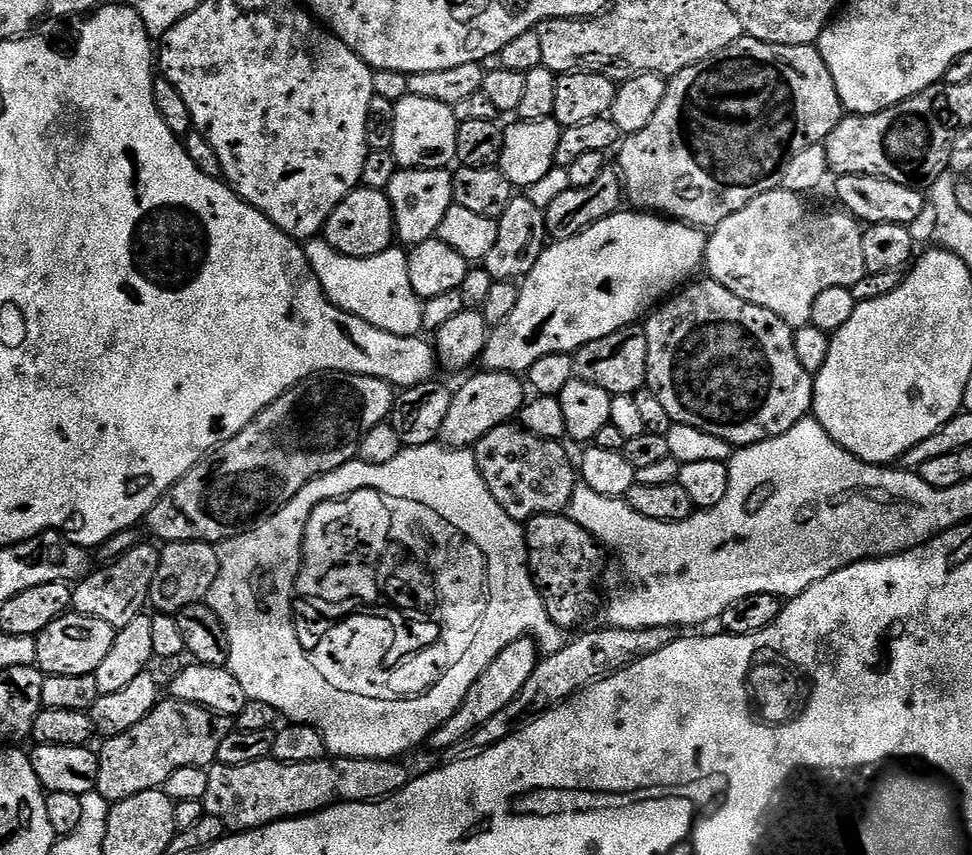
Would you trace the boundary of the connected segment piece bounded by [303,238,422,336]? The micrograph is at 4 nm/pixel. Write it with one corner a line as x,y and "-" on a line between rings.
313,238
303,245
304,257
312,275
318,278
328,301
344,312
354,314
376,328
399,336
414,336
422,329
422,301
410,286
408,257
399,247
370,258
350,258
338,254
322,238

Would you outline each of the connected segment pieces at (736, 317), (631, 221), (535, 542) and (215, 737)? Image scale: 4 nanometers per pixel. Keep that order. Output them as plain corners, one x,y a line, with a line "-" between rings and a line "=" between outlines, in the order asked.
703,279
681,287
647,317
643,325
648,347
646,388
662,402
673,424
706,430
733,446
760,444
786,434
811,413
814,383
813,373
802,370
794,354
793,328
778,314
738,298
717,280
=
640,210
615,212
602,222
591,224
574,238
549,243
542,258
538,258
538,266
534,266
520,284
518,306
514,306
510,318
489,331
483,367
490,372
524,374
546,354
571,354
586,346
586,342
594,342
594,338
606,338
606,334
614,334
614,330
637,323
641,319
639,316
645,315
644,308
655,309
661,298
671,297
678,286
687,285
699,268
701,271
707,249
708,236
701,229
=
542,514
527,521
524,528
524,547
528,558
528,571
532,573
532,581
536,583
546,614
550,614
550,618
561,630
576,627
579,629
579,624
591,614
592,607
596,604
596,592
592,587
604,572
605,549
567,514
=
171,698
161,699
153,712
138,726
126,730
126,734
109,736
98,748
100,765
96,792
109,802
125,800
134,794
142,794
151,788
160,788
182,766
208,768
216,763
218,746
222,738
233,731
229,717
217,716
202,706

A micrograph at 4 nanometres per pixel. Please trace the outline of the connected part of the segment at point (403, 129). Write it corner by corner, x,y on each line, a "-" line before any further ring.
409,95
396,103
391,154
400,168
448,168
456,159
457,127
452,105

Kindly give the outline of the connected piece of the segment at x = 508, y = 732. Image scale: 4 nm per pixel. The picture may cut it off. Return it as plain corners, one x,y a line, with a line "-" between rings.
611,626
603,627
596,628
593,632
581,631
579,633
581,636
577,640
569,639
561,644
559,650
547,653
540,659
538,666
534,666
534,674
530,674
530,679
523,684
522,690
518,690
518,695
503,710
498,710
498,714
494,714
490,722
477,728
475,734
468,737
467,747
481,752
510,738
544,713
552,711
563,700
569,700
589,684
596,683
598,678
610,676
613,672
621,672
634,660
658,654
658,650
666,650
666,646
670,646
670,642
678,638
675,628
626,630

